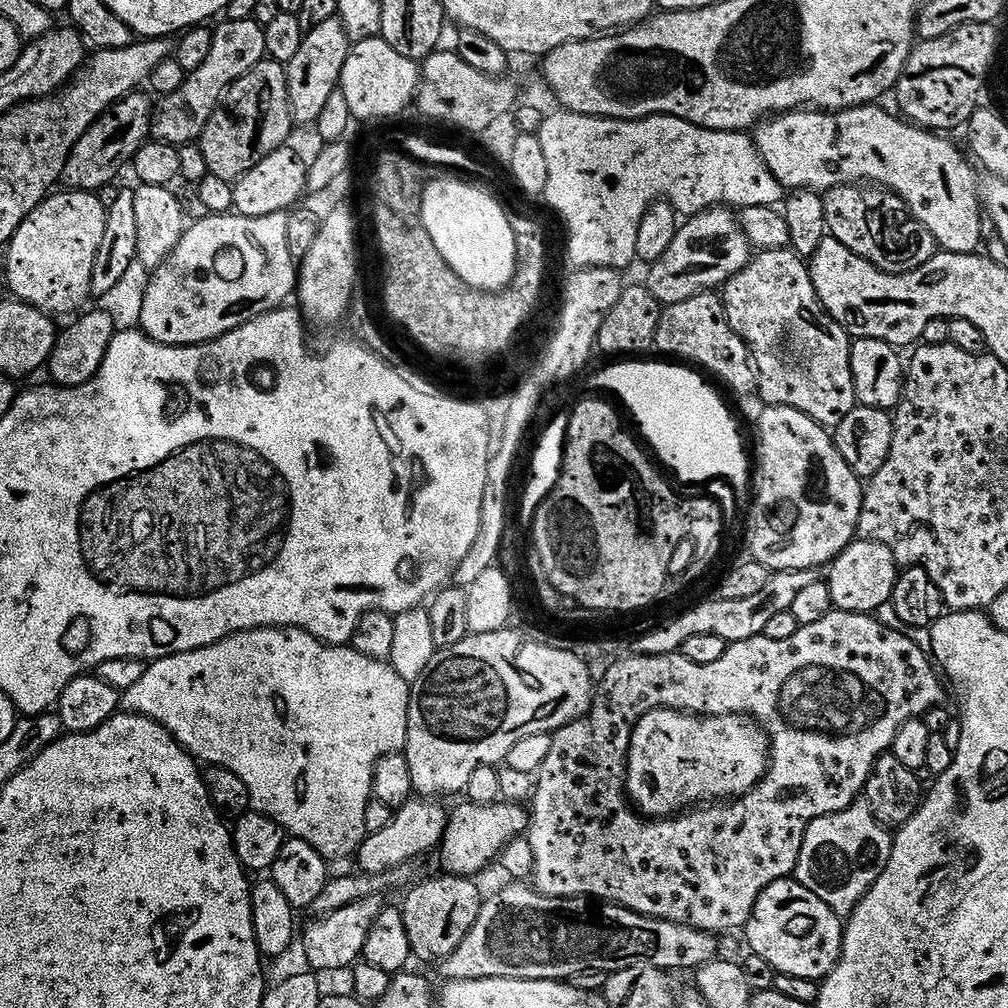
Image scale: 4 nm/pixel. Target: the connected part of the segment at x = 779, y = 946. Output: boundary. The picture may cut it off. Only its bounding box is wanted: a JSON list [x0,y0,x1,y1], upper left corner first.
[746,878,844,982]

